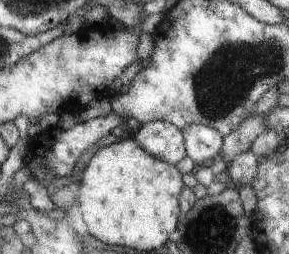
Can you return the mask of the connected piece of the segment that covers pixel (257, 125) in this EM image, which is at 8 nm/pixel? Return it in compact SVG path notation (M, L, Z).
M261 113L247 117L234 131L223 137L219 156L226 162L228 167L234 157L249 151L252 140L255 140L257 135L267 129L264 119L268 114Z

